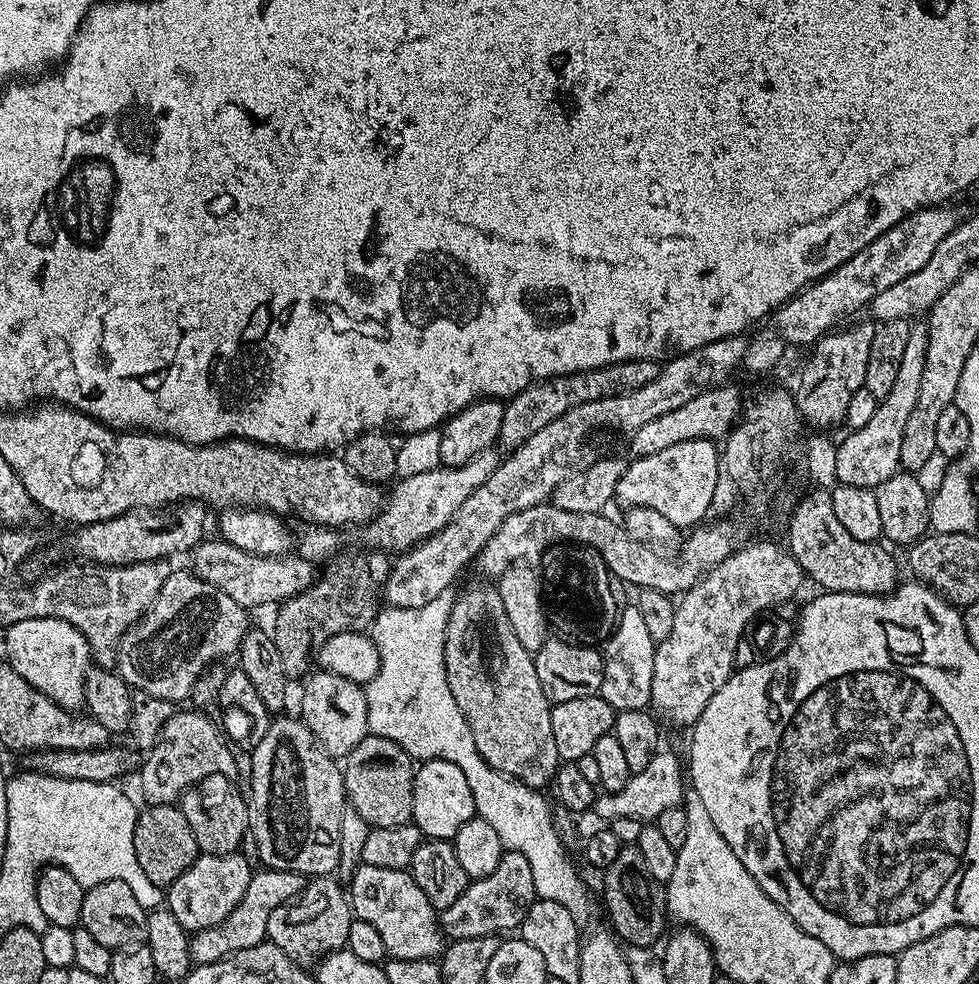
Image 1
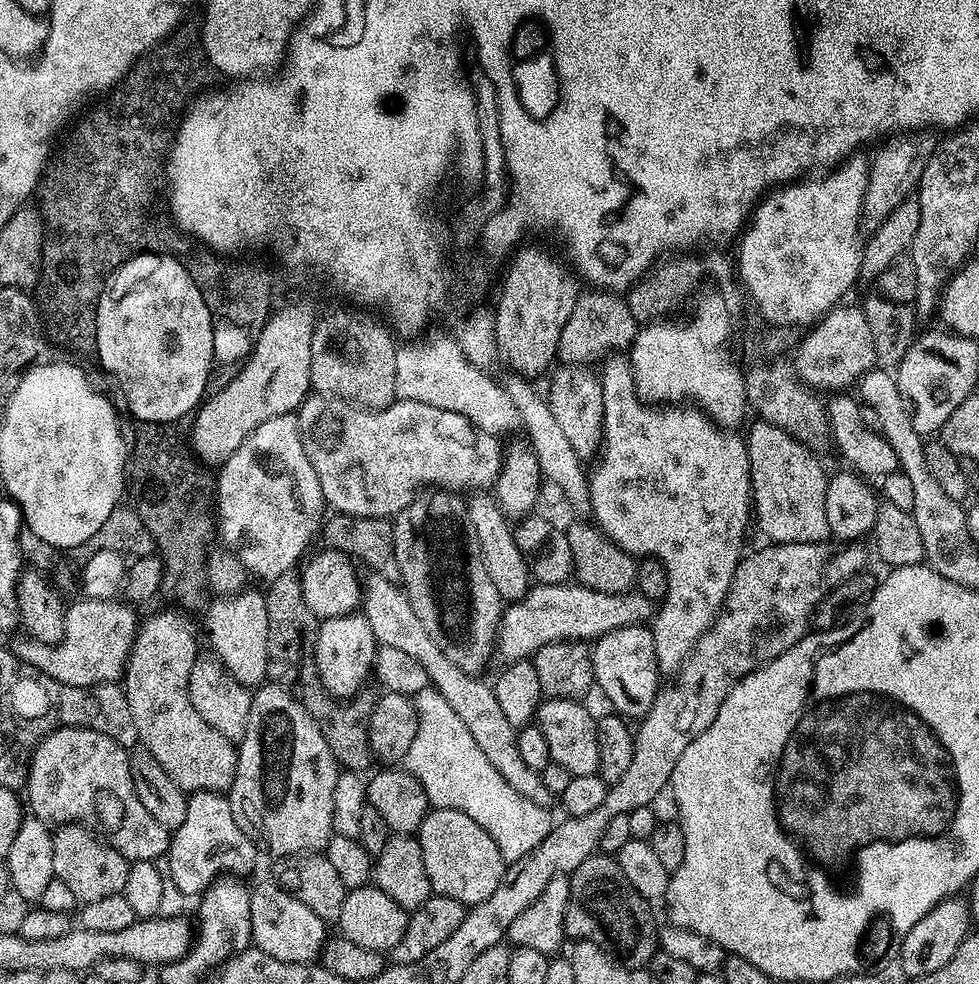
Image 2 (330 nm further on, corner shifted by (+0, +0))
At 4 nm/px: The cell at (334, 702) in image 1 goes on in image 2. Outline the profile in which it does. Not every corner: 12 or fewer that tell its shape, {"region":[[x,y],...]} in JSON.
{"region":[[363,614],[319,621],[316,669],[328,695],[355,697],[377,647]]}

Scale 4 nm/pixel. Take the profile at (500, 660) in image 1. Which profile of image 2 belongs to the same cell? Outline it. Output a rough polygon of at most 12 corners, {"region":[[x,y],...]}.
{"region":[[468,505],[394,517],[395,571],[438,650],[483,673],[502,601]]}

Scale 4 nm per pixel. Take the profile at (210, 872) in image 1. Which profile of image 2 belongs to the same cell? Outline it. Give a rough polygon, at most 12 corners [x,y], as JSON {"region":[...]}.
{"region":[[193,792],[169,880],[196,898],[247,877],[258,849],[227,795]]}

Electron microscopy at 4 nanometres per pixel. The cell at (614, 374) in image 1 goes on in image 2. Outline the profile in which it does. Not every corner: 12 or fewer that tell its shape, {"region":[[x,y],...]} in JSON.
{"region":[[588,290],[558,338],[564,364],[596,366],[631,349],[623,295]]}

